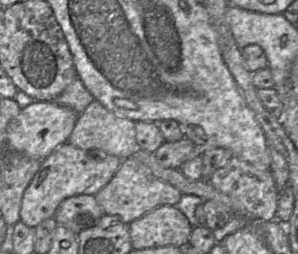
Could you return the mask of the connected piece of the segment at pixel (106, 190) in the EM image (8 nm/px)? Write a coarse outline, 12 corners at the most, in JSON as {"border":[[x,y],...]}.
{"border":[[138,159],[122,161],[94,196],[130,224],[182,193]]}

